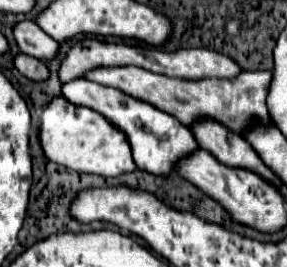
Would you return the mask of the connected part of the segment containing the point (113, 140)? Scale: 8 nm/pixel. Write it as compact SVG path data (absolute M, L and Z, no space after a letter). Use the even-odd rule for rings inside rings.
M55 97L49 105L45 105L39 127L41 147L57 165L79 173L95 173L101 177L119 177L123 173L135 171L135 163L131 157L131 147L121 131L117 131L103 115L91 111L87 107L77 107L69 103L65 97Z

